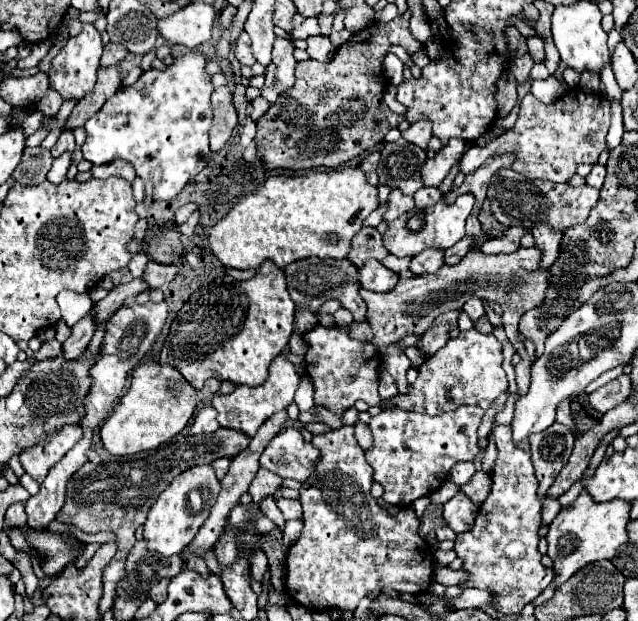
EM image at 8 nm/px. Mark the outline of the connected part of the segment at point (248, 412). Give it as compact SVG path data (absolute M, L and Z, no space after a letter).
M285 354L277 356L271 366L269 366L269 376L261 386L245 386L239 384L233 392L229 394L215 394L211 400L211 406L219 412L219 424L225 428L233 428L233 430L243 430L247 436L253 436L257 432L257 428L275 412L287 408L293 402L295 390L299 386L299 374L295 370L295 366L287 360Z

